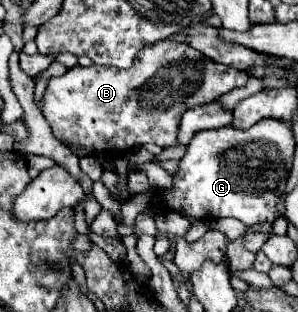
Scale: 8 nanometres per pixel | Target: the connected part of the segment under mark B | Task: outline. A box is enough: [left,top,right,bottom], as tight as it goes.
[39,40,249,156]

